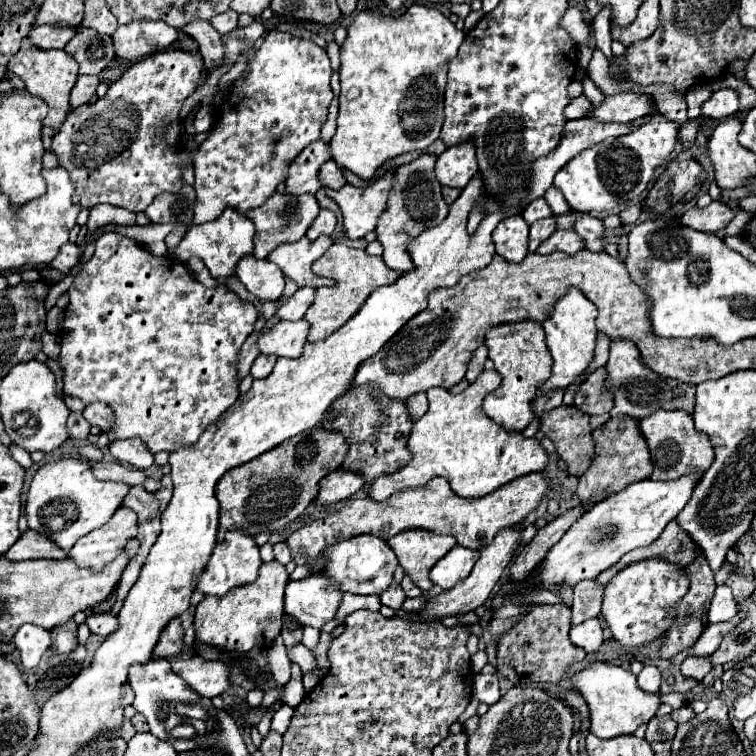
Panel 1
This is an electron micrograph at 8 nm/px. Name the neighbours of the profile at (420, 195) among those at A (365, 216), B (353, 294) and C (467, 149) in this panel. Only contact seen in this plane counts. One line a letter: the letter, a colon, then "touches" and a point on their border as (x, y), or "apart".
A: touches (387, 201)
B: touches (390, 267)
C: touches (435, 174)

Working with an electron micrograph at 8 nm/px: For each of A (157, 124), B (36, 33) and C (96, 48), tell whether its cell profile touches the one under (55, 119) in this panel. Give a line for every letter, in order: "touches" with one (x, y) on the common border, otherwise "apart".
A: touches (66, 118)
B: touches (42, 48)
C: touches (74, 60)

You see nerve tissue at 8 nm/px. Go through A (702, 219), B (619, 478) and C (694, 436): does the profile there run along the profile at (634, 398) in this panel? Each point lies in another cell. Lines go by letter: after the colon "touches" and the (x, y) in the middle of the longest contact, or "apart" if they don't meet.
A: apart
B: touches (626, 414)
C: touches (655, 412)

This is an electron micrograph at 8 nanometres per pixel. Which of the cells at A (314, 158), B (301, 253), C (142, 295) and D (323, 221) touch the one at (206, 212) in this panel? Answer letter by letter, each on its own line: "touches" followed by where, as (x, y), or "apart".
A: touches (296, 155)
B: apart
C: apart
D: apart

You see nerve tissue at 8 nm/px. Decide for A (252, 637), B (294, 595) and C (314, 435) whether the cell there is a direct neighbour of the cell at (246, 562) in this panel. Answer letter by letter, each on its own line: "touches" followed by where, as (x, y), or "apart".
A: touches (237, 586)
B: apart
C: touches (235, 529)

